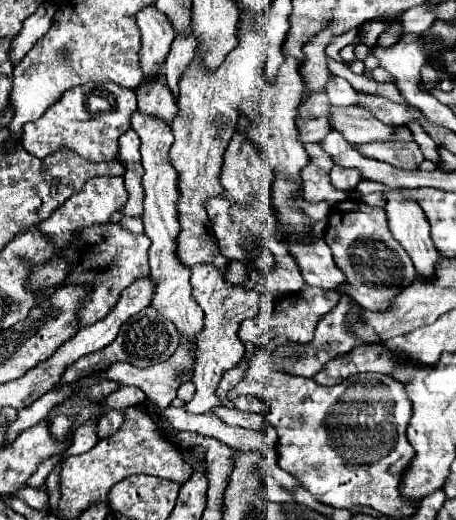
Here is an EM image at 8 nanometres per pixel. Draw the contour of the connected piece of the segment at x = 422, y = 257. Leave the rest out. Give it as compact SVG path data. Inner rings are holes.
M360 179L358 187L356 187L362 195L368 195L368 193L382 193L386 197L386 205L384 205L384 211L388 215L388 225L390 225L390 231L394 235L394 239L406 249L406 253L412 257L414 261L414 267L416 267L416 273L418 275L424 275L424 277L430 277L434 273L434 265L438 263L440 255L432 243L432 237L430 237L430 227L428 227L428 219L424 219L424 211L420 211L420 203L416 203L414 199L406 199L402 197L402 191L400 187L388 187L384 183L378 183L378 181L370 181L370 179Z

